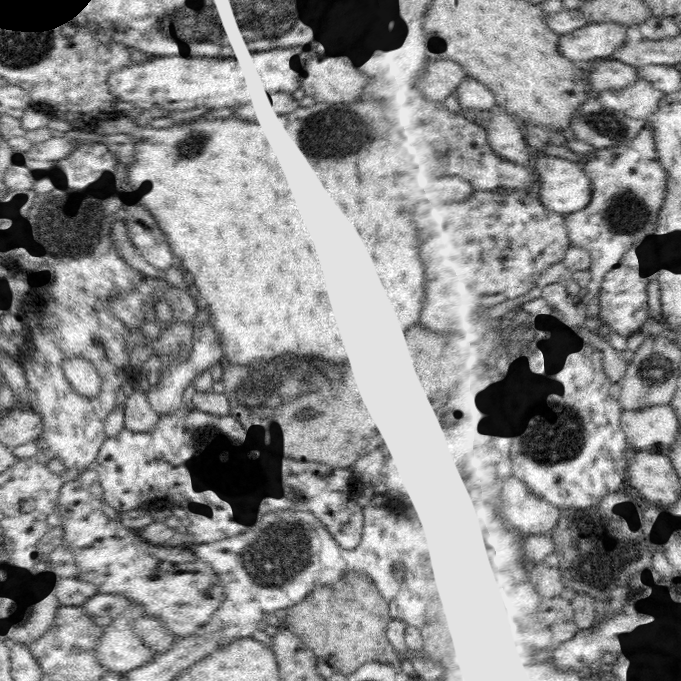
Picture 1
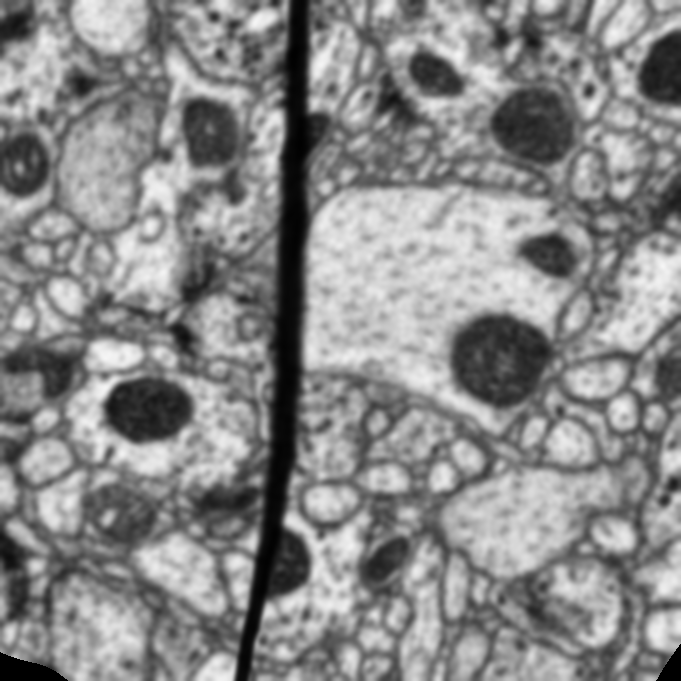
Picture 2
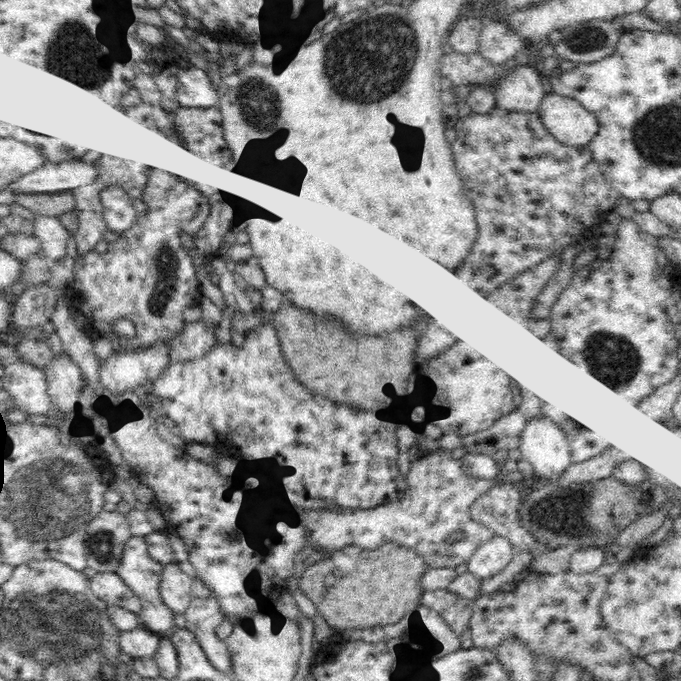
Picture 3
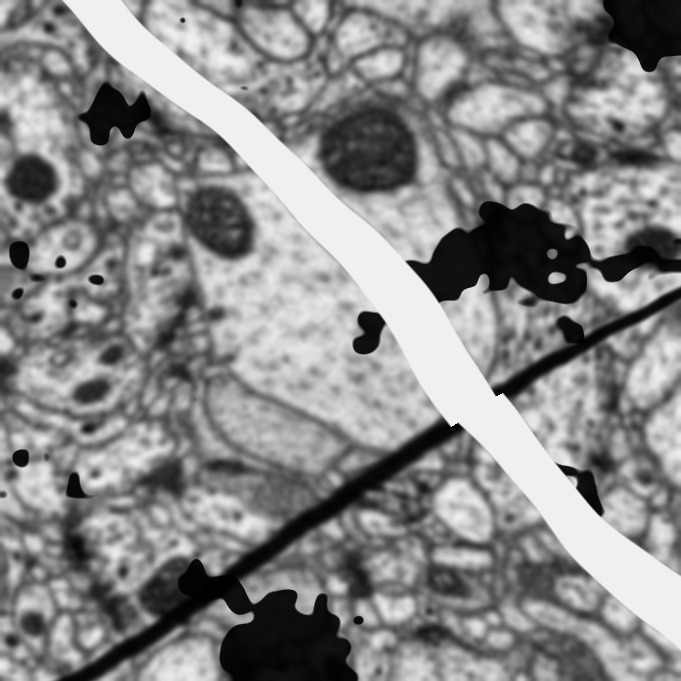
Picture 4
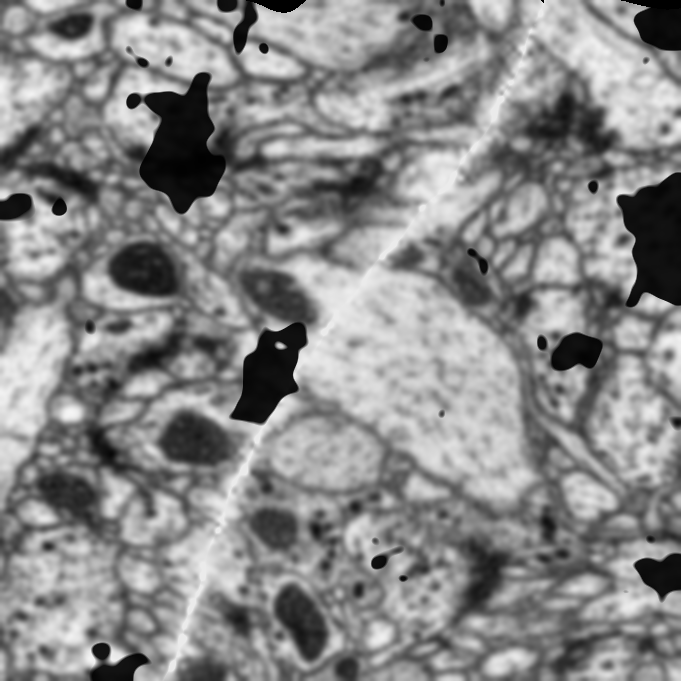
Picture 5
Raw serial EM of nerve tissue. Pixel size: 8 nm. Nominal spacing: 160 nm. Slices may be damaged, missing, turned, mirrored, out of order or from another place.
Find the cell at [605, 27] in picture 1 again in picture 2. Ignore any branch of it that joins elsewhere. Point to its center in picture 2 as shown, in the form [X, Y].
[455, 582]

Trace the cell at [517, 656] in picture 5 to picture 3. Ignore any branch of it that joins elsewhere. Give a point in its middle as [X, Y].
[493, 555]

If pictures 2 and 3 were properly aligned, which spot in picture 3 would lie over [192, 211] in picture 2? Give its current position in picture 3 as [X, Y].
[382, 483]

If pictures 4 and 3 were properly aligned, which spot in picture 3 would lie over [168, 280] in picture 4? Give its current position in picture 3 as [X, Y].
[205, 191]

